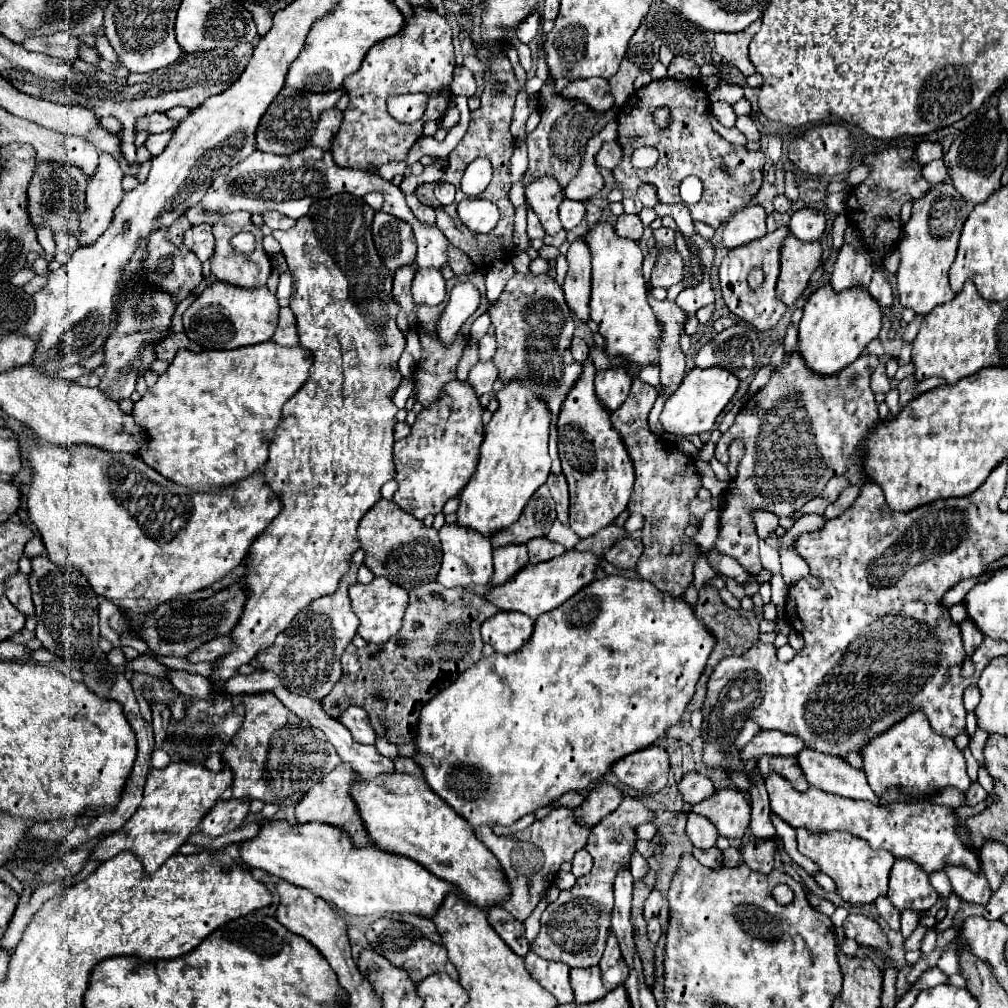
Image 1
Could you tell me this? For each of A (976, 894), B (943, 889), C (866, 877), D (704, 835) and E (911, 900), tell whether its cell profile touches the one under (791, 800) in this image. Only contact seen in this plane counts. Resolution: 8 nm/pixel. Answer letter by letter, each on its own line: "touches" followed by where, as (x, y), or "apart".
A: touches (963, 866)
B: touches (935, 871)
C: touches (853, 835)
D: apart
E: touches (914, 861)

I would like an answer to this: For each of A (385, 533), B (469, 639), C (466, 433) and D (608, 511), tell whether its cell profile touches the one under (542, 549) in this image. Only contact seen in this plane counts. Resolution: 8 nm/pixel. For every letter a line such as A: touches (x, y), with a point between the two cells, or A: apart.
A: apart
B: apart
C: apart
D: apart

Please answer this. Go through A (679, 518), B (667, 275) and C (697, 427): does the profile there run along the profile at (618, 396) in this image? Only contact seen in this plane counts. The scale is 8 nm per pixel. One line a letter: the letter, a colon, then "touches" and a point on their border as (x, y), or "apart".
A: touches (626, 397)
B: apart
C: apart

